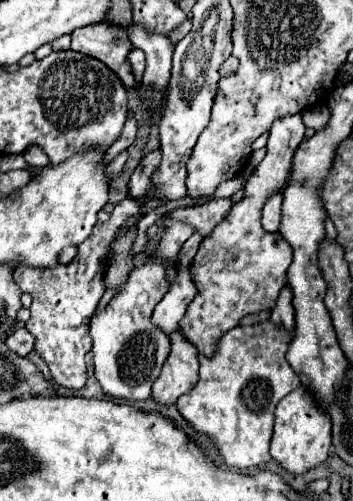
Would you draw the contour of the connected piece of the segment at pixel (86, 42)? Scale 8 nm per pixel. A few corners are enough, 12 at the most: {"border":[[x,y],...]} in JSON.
{"border":[[122,26],[76,28],[70,50],[108,64],[126,88],[140,86],[126,62],[132,42]]}

